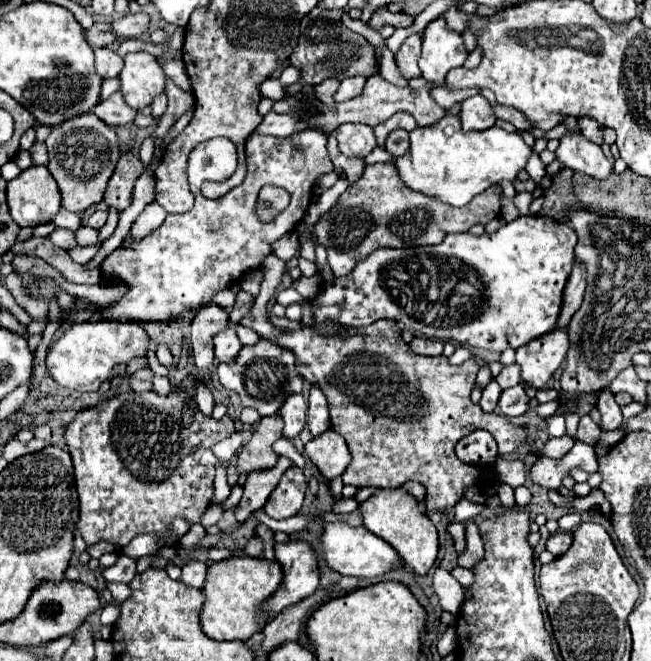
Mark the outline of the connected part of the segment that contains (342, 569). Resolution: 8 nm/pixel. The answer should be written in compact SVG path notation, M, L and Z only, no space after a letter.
M344 521L326 525L322 533L322 547L324 547L326 563L340 575L348 575L348 577L374 579L374 577L384 575L386 571L392 571L396 565L402 563L394 547L390 547L390 543L386 543L382 537L370 533L366 527L350 527Z

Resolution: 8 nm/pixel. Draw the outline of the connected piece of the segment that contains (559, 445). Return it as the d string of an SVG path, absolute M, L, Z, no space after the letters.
M558 437L558 439L550 439L544 447L544 455L546 457L552 457L552 459L562 459L568 451L572 449L572 439L570 437Z

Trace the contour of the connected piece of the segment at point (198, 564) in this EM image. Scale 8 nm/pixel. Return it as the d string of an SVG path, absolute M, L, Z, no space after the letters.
M188 559L186 565L182 567L182 577L180 577L182 583L186 583L188 587L194 587L194 589L204 589L204 581L206 581L206 565L202 561L196 561L196 559Z

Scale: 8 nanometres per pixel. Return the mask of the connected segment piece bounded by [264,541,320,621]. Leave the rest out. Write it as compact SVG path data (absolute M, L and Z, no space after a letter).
M288 541L276 543L276 561L284 567L284 581L272 599L264 603L268 621L288 605L302 601L306 595L312 595L320 583L320 569L316 551L308 541Z

